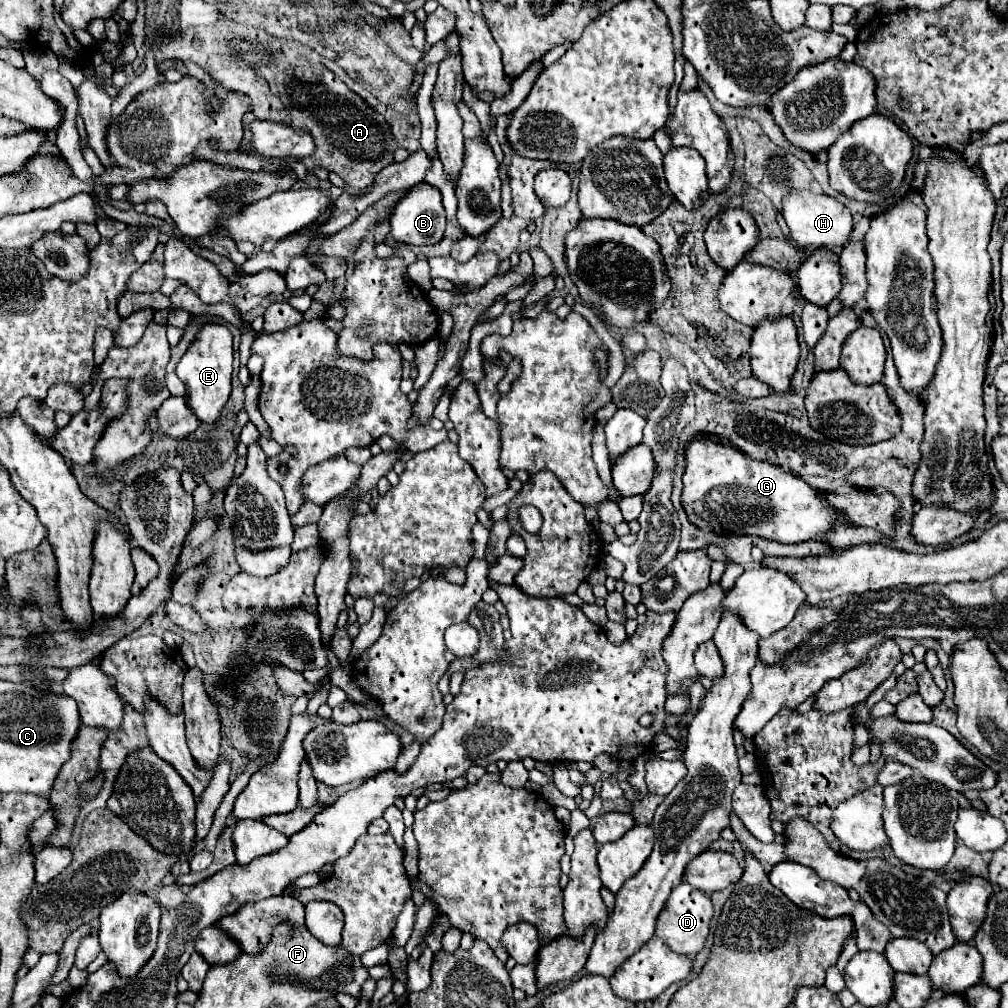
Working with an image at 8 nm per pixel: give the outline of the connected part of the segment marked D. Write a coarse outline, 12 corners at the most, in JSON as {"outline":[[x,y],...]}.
{"outline":[[681,882],[657,918],[671,950],[703,950],[713,918],[707,894]]}

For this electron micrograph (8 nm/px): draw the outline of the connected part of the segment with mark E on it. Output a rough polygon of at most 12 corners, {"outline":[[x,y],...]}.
{"outline":[[207,324],[175,370],[199,422],[231,394],[233,336]]}

